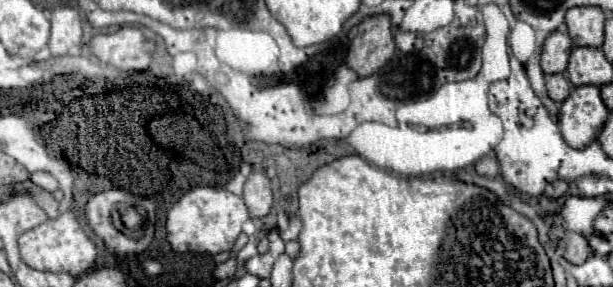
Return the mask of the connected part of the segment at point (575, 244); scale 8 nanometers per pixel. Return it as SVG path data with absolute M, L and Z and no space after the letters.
M553 228L553 240L557 238L565 238L565 258L571 262L571 264L583 264L589 256L591 256L591 248L589 248L589 242L585 236L579 236L575 232L563 232L561 228Z

